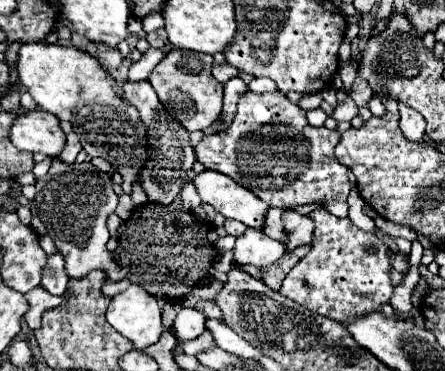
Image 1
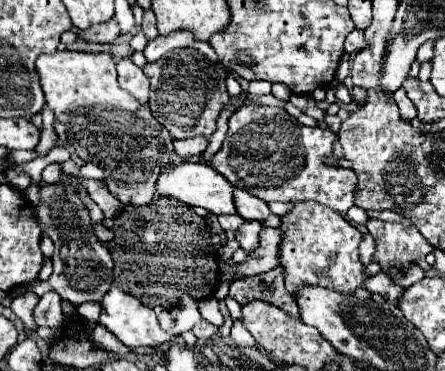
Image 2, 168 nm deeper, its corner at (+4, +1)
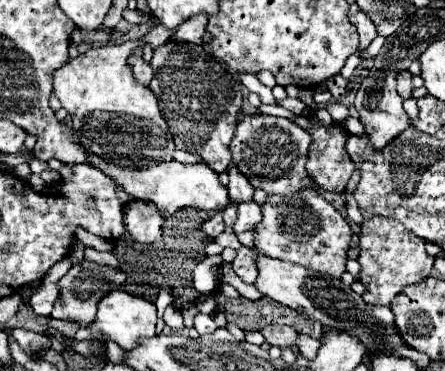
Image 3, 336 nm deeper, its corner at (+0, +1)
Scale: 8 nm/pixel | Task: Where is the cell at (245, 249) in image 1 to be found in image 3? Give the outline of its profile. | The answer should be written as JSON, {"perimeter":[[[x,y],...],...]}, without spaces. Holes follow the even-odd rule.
{"perimeter":[[[240,202],[234,232],[240,234],[246,230],[254,230],[254,226],[260,222],[260,218],[262,218],[262,208],[256,202]]]}

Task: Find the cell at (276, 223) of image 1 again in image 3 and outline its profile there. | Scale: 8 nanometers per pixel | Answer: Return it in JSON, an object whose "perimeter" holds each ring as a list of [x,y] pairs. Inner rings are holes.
{"perimeter":[[[230,166],[228,170],[228,176],[230,176],[230,182],[228,182],[228,196],[234,204],[238,202],[250,202],[252,200],[252,184],[240,174],[240,170],[236,170],[236,166]]]}

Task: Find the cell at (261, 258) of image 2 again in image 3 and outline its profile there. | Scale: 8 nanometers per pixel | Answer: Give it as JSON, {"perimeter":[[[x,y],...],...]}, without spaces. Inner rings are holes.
{"perimeter":[[[242,246],[232,260],[232,270],[238,274],[238,278],[246,284],[254,284],[258,278],[258,268],[256,268],[256,248],[246,248]]]}

